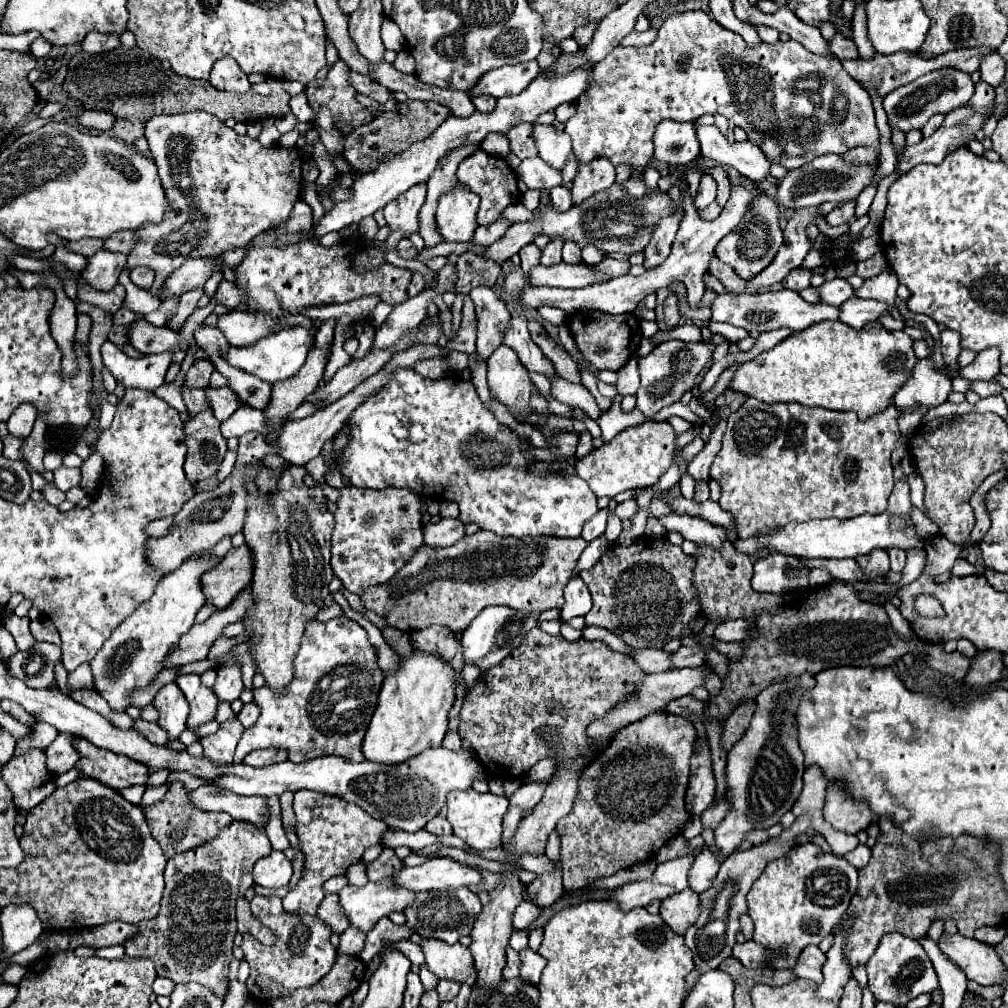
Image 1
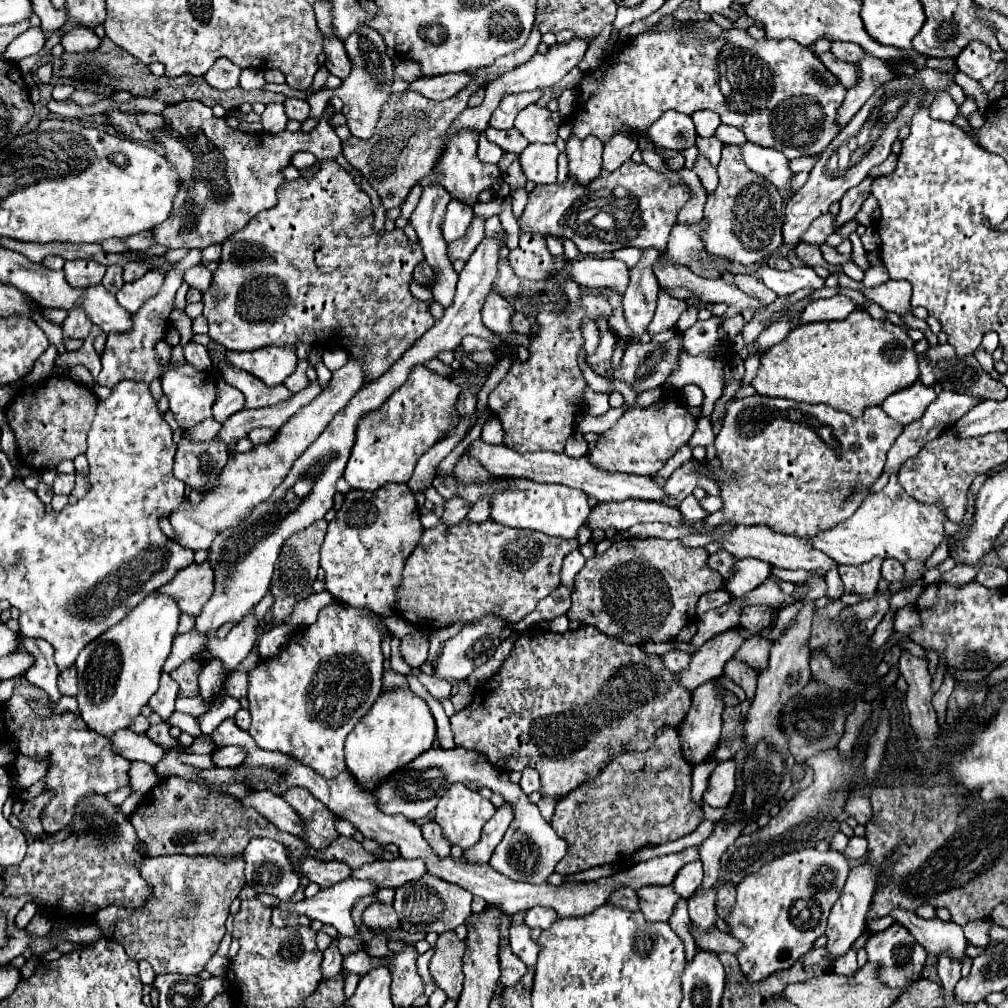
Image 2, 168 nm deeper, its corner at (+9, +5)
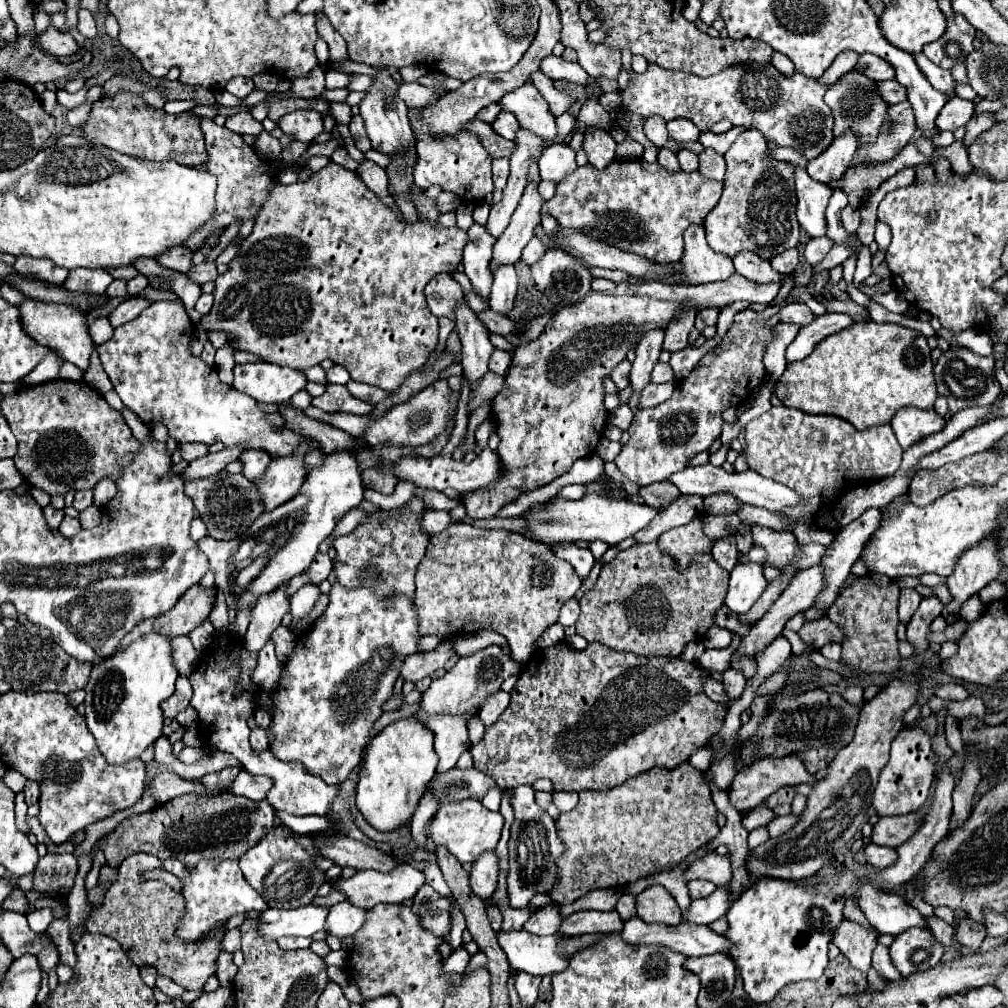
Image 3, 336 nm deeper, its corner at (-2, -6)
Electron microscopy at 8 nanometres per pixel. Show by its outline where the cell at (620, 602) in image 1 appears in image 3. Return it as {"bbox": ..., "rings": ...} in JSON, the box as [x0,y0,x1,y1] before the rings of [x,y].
{"bbox":[575,541,729,657],"rings":[[[657,541],[645,545],[633,545],[627,551],[619,551],[617,557],[601,567],[597,585],[583,595],[581,615],[575,623],[577,635],[589,643],[601,643],[615,651],[627,651],[641,657],[681,657],[683,647],[689,641],[705,637],[713,625],[715,611],[723,605],[729,585],[729,573],[723,571],[711,555],[697,555],[685,571],[675,567],[675,561],[665,555]]]}

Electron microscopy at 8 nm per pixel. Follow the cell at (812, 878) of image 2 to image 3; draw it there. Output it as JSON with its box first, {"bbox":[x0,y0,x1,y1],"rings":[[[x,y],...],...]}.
{"bbox":[723,879,843,1003],"rings":[[[761,879],[751,889],[743,891],[741,897],[729,907],[725,915],[729,927],[723,937],[731,941],[731,949],[727,951],[735,961],[747,995],[755,1003],[771,1001],[785,985],[805,979],[819,979],[829,963],[827,945],[843,919],[843,903],[837,893],[827,885],[797,885],[793,881],[783,879]]]}

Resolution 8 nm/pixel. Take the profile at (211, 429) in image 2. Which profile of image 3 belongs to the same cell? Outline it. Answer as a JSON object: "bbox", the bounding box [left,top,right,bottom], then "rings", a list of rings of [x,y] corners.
{"bbox":[179,443,209,461],"rings":[[[181,443],[179,447],[181,447],[183,461],[193,461],[197,457],[203,457],[209,451],[209,447],[203,443]]]}

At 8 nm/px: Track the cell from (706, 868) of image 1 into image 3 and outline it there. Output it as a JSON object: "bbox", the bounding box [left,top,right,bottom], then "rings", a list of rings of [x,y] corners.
{"bbox":[689,879,717,899],"rings":[[[693,879],[689,881],[689,893],[691,899],[701,899],[701,897],[709,897],[717,887],[711,881],[701,881],[701,879]]]}

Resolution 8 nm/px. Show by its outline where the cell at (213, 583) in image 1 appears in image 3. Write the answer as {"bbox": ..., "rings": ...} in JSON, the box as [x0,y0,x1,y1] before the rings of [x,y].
{"bbox":[119,585,215,649],"rings":[[[193,585],[191,589],[187,589],[177,605],[173,609],[169,609],[167,613],[159,615],[159,617],[153,617],[149,621],[143,621],[139,623],[121,643],[119,643],[119,649],[125,649],[131,641],[139,639],[141,635],[149,635],[149,633],[159,633],[159,635],[169,635],[171,639],[173,637],[179,637],[179,635],[187,635],[191,633],[197,625],[201,625],[207,617],[209,617],[209,611],[213,607],[213,593],[215,589],[203,589],[199,585]]]}

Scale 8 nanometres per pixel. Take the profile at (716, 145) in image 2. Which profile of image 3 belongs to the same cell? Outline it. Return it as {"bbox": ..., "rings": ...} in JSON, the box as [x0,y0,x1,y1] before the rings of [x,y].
{"bbox":[699,127,747,155],"rings":[[[733,127],[727,133],[719,133],[719,135],[711,133],[711,131],[705,131],[705,133],[699,135],[699,143],[715,149],[719,155],[725,155],[725,151],[733,145],[733,141],[737,139],[737,135],[741,135],[743,131],[747,131],[747,129],[745,127]]]}

